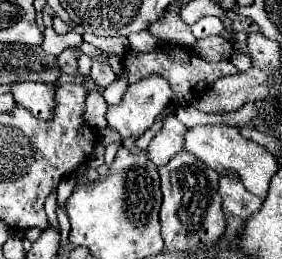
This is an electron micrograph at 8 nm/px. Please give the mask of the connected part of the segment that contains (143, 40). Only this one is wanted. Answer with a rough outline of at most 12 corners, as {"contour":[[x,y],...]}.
{"contour":[[148,30],[130,34],[130,48],[146,52],[158,46],[158,38]]}

